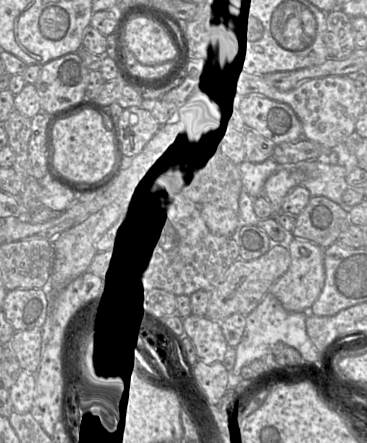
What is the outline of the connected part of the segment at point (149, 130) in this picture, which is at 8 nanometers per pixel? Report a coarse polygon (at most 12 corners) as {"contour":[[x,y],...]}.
{"contour":[[130,107],[117,118],[126,158],[138,155],[162,126]]}

